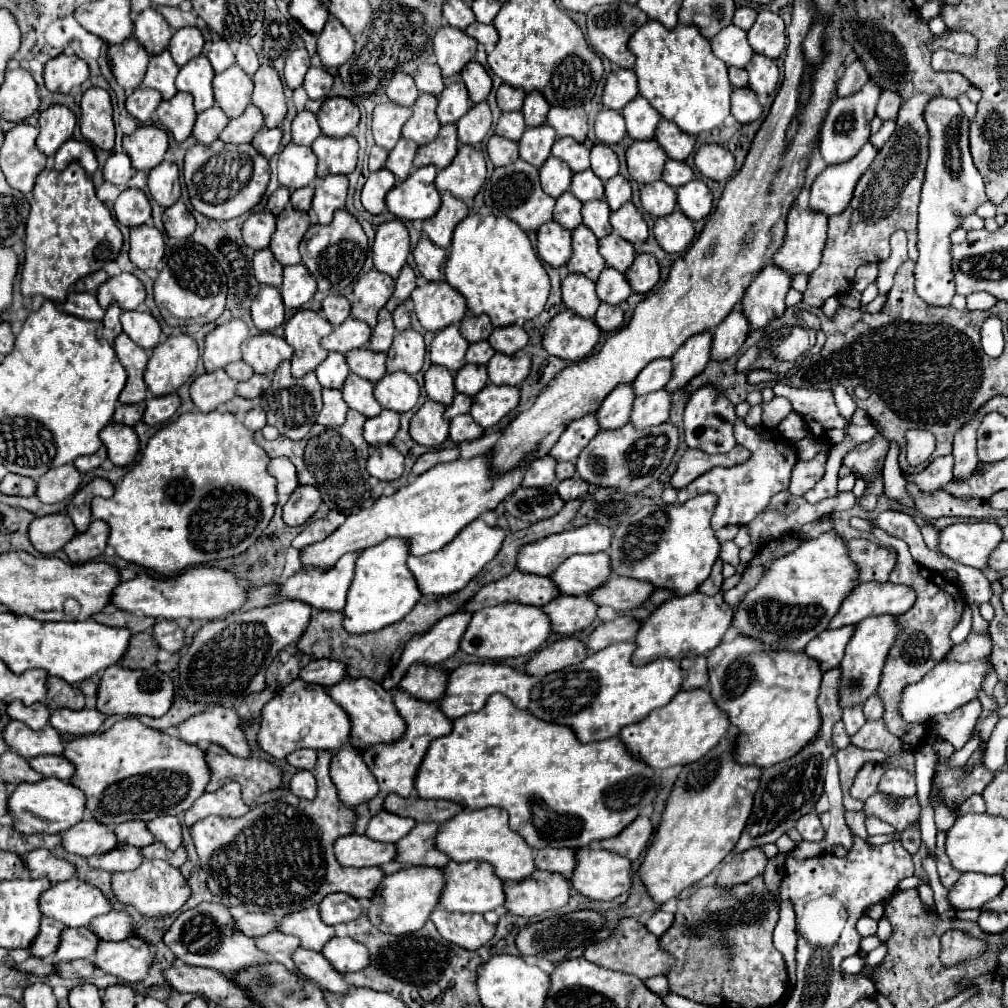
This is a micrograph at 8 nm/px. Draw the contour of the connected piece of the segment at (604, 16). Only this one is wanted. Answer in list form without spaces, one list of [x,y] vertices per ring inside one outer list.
[[[615,1],[609,5],[597,5],[587,13],[587,35],[597,53],[605,55],[617,67],[633,69],[635,55],[627,49],[627,41],[645,21],[647,21],[647,15],[637,5],[629,5],[623,1]]]

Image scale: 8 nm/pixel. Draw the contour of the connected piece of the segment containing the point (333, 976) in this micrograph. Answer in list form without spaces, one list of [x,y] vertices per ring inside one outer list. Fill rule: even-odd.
[[[299,947],[293,953],[293,963],[295,963],[299,973],[303,973],[307,979],[315,981],[319,987],[323,987],[323,989],[327,989],[331,993],[343,995],[349,989],[349,985],[345,983],[343,975],[339,975],[329,965],[329,961],[321,953],[317,953],[317,951],[309,951],[309,949]]]

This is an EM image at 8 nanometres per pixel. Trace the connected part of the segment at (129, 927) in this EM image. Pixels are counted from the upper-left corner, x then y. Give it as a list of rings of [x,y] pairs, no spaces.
[[[107,913],[93,919],[93,925],[89,925],[91,931],[105,941],[123,941],[127,937],[133,937],[133,923],[127,913]]]

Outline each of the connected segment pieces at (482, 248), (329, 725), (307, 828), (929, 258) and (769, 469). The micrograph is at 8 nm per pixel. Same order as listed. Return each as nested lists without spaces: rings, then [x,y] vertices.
[[[469,215],[465,217],[453,233],[453,243],[449,251],[449,259],[445,263],[447,281],[465,297],[470,312],[475,315],[487,313],[491,317],[493,327],[505,327],[516,324],[517,320],[527,321],[537,317],[545,301],[549,297],[549,275],[541,265],[541,259],[535,255],[535,249],[527,237],[527,233],[507,217],[493,217],[493,215]]]
[[[299,679],[285,685],[261,711],[261,729],[257,733],[259,747],[275,757],[285,759],[295,749],[329,749],[337,751],[349,741],[351,721],[345,715],[345,711],[335,705],[335,701],[329,697],[327,689],[321,685],[309,685],[301,683]]]
[[[319,751],[317,755],[313,769],[317,797],[313,801],[279,797],[251,807],[243,817],[205,817],[189,829],[199,855],[199,867],[207,875],[205,883],[215,897],[227,905],[241,905],[245,911],[261,911],[281,919],[285,913],[319,905],[329,893],[341,891],[365,899],[375,895],[385,875],[379,866],[343,867],[333,855],[335,839],[353,833],[355,813],[341,805],[337,789],[331,783],[331,755],[329,751]]]
[[[935,95],[925,105],[925,123],[929,129],[929,161],[919,205],[919,259],[915,267],[917,295],[937,307],[949,307],[955,295],[955,281],[951,273],[951,239],[949,233],[961,227],[967,213],[987,201],[983,191],[983,177],[973,165],[969,153],[969,119],[959,107],[957,99]]]
[[[743,419],[735,421],[735,441],[751,451],[751,459],[747,463],[735,465],[735,467],[717,467],[709,469],[709,473],[703,473],[697,477],[697,481],[689,483],[685,489],[677,493],[677,503],[685,503],[697,495],[713,493],[717,495],[717,505],[711,517],[711,527],[721,529],[725,525],[745,525],[749,523],[757,513],[761,513],[769,499],[785,491],[789,487],[791,469],[797,463],[797,449],[783,437],[765,437],[757,429],[751,429],[745,425]]]

